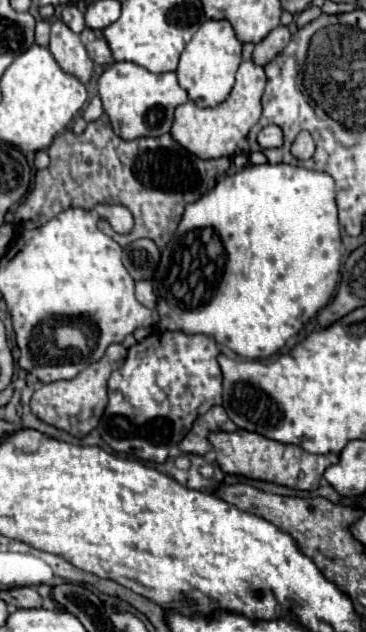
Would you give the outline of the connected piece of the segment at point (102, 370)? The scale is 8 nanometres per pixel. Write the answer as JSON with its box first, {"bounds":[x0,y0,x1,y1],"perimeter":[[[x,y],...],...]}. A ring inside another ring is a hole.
{"bounds":[31,344,127,438],"perimeter":[[[111,344],[99,362],[89,364],[75,378],[39,386],[35,390],[35,394],[31,396],[31,412],[39,420],[43,420],[45,424],[51,424],[59,430],[65,430],[67,434],[71,434],[75,438],[87,436],[99,424],[103,410],[107,406],[107,378],[113,370],[123,366],[125,358],[127,358],[127,350],[121,344]]]}

